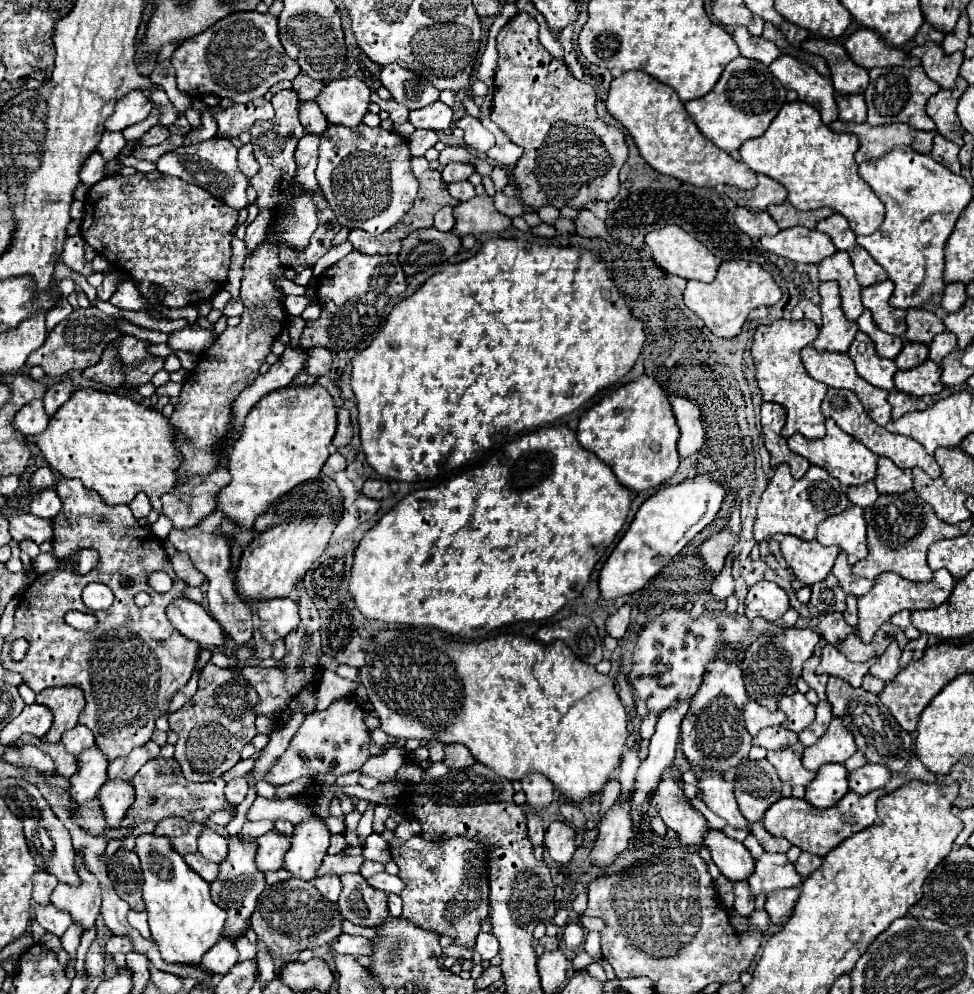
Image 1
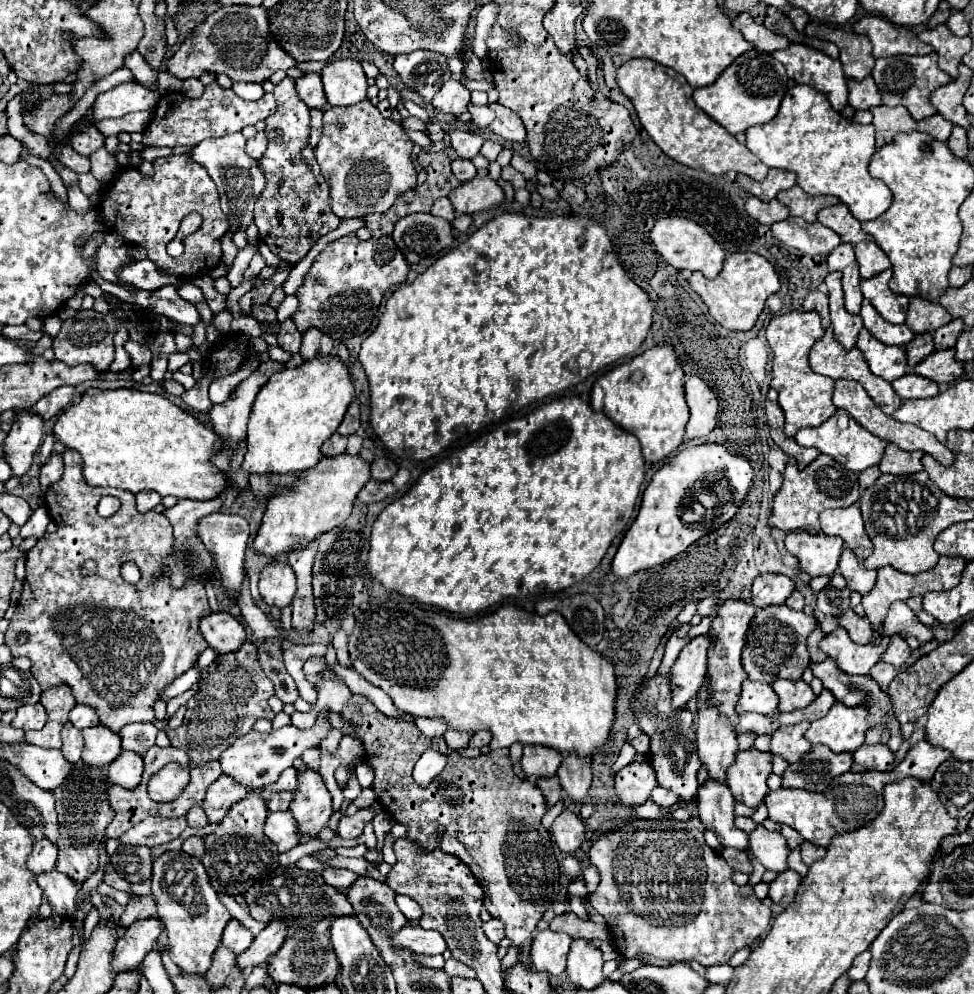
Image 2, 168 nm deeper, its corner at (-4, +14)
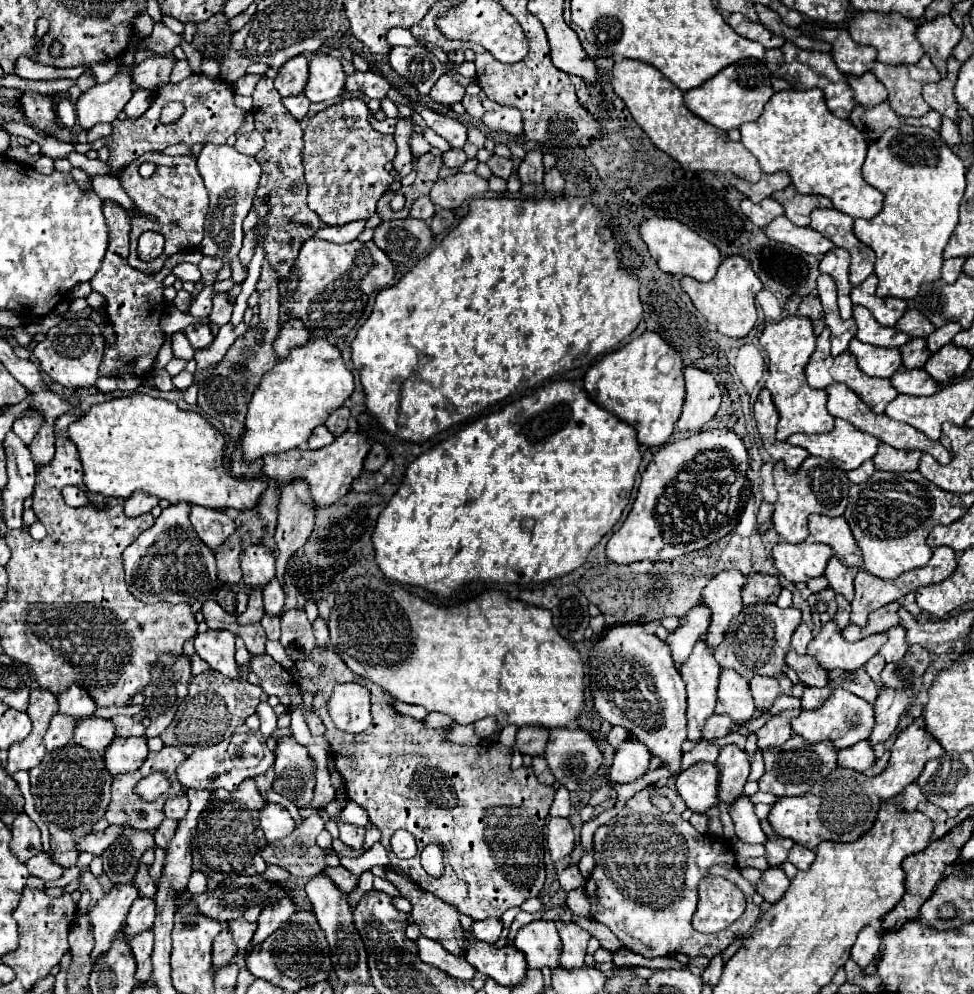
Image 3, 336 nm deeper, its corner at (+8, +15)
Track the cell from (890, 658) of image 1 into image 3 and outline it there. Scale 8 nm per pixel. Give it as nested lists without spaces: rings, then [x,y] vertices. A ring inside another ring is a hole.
[[[895,625],[895,627],[891,627],[889,631],[887,631],[887,635],[889,635],[889,641],[881,647],[881,655],[885,657],[885,661],[887,663],[895,663],[895,661],[901,661],[903,657],[905,657],[905,653],[909,651],[909,645],[907,645],[907,641],[905,641],[905,629],[901,627],[901,625]]]

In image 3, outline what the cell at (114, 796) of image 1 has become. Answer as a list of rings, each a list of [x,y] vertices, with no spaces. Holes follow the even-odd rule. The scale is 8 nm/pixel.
[[[115,737],[105,751],[105,765],[113,775],[137,771],[147,757],[145,737]]]

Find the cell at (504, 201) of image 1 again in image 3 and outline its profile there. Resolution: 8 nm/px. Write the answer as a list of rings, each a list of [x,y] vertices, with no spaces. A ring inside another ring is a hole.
[[[491,155],[489,161],[487,161],[487,165],[493,171],[493,175],[497,175],[501,179],[507,179],[513,173],[513,161],[511,159],[503,159],[499,155]]]

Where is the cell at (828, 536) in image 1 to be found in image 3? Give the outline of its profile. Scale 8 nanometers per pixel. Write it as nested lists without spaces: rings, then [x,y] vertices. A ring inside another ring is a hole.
[[[809,517],[809,535],[815,543],[825,543],[835,551],[835,557],[849,569],[863,569],[863,557],[855,539],[851,537],[849,525],[843,517]]]

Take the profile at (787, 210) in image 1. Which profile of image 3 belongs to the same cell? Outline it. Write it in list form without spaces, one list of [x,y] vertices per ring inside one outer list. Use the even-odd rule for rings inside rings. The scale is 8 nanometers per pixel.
[[[793,185],[787,189],[771,195],[775,201],[779,201],[785,207],[785,217],[793,221],[795,225],[809,225],[809,215],[817,207],[831,207],[831,201],[827,197],[819,195],[801,195],[795,191]]]

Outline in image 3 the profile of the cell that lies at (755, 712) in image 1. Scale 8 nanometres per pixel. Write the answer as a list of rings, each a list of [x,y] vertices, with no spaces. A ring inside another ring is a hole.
[[[723,669],[717,689],[715,713],[731,717],[735,723],[751,719],[755,703],[751,701],[751,691],[747,689],[747,679],[743,679],[733,669]]]

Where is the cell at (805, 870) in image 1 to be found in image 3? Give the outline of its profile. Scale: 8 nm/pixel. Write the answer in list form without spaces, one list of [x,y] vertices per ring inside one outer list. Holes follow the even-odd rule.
[[[793,845],[791,853],[789,853],[789,861],[799,869],[799,871],[807,871],[811,867],[811,863],[815,861],[815,853],[803,845]]]

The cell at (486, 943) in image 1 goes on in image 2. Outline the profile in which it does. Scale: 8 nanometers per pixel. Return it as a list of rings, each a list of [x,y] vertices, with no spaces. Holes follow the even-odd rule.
[[[491,918],[489,922],[485,922],[483,924],[483,930],[485,930],[487,938],[491,942],[495,942],[495,944],[499,944],[505,938],[505,934],[503,934],[503,922],[499,922],[497,918]]]

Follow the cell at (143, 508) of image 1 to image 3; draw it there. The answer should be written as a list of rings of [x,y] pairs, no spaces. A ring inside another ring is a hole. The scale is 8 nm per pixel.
[[[135,491],[127,501],[125,501],[125,515],[127,517],[139,517],[147,511],[151,511],[155,505],[159,503],[157,497],[143,493],[143,491]]]

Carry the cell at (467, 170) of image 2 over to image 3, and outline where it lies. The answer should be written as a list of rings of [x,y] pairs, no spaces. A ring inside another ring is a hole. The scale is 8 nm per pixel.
[[[453,147],[443,153],[443,165],[447,165],[447,167],[461,167],[465,161],[467,161],[467,157],[465,157],[463,149]]]

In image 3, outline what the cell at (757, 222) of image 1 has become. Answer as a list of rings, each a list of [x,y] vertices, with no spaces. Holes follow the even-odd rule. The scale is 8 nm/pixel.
[[[749,199],[741,201],[741,211],[757,225],[757,227],[767,227],[773,219],[783,215],[783,207],[775,199],[765,199],[761,203],[751,203]]]

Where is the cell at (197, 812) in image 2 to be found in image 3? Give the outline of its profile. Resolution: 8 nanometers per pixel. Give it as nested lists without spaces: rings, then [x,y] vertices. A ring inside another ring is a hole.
[[[183,795],[183,797],[171,797],[171,799],[167,799],[167,803],[165,803],[165,807],[163,807],[163,811],[165,811],[165,815],[167,817],[171,817],[171,819],[183,819],[185,817],[185,813],[187,813],[187,807],[189,807],[189,801],[187,801],[187,797]]]

